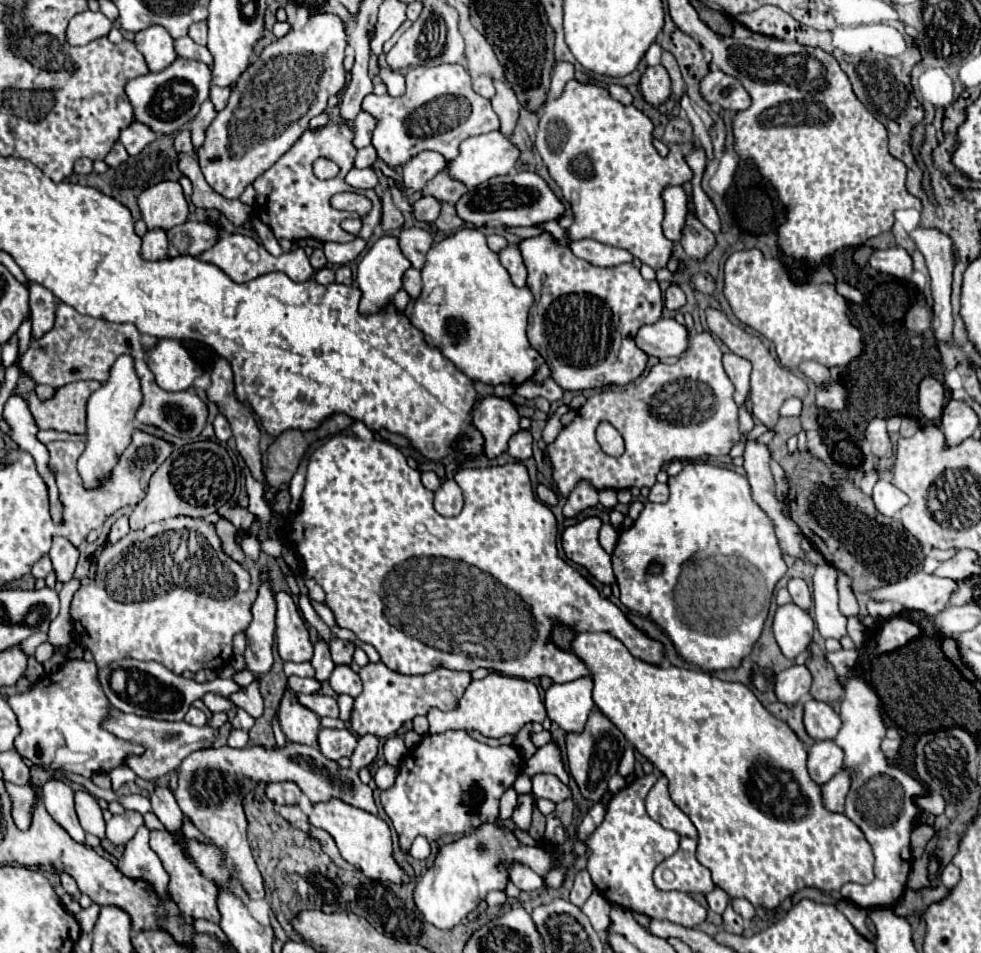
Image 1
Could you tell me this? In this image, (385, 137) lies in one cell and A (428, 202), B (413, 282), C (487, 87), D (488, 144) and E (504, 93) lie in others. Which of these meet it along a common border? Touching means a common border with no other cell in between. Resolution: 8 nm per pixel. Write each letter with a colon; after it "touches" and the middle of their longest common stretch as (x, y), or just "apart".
A: apart
B: apart
C: touches (478, 93)
D: touches (471, 136)
E: touches (496, 114)

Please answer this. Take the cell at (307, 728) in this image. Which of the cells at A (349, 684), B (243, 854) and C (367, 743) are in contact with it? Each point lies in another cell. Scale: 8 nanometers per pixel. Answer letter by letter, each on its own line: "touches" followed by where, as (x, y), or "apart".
A: apart
B: touches (301, 742)
C: apart

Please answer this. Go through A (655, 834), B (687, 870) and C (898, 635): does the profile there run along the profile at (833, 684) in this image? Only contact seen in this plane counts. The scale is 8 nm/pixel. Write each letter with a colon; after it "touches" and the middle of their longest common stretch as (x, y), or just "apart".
A: apart
B: apart
C: apart

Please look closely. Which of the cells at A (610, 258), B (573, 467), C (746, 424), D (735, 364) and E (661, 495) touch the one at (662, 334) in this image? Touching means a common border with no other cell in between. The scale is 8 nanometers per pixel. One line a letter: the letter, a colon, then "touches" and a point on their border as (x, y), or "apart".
A: apart
B: touches (687, 348)
C: apart
D: apart
E: apart

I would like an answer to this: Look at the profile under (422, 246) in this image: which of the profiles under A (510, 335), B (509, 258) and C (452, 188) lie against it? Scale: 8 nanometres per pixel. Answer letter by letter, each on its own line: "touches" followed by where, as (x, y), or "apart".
A: touches (426, 255)
B: apart
C: apart

